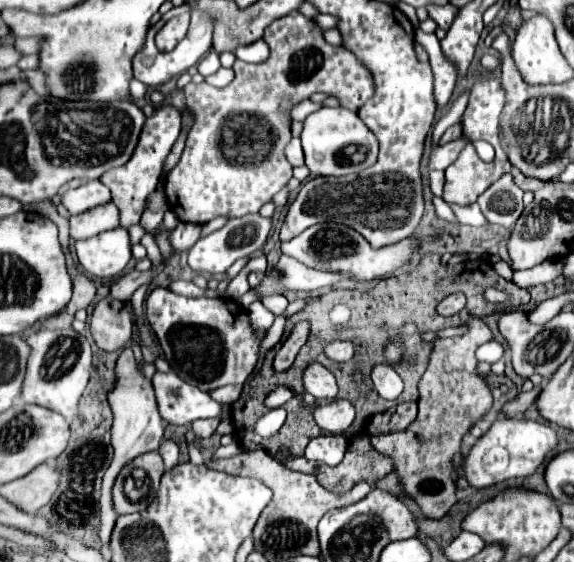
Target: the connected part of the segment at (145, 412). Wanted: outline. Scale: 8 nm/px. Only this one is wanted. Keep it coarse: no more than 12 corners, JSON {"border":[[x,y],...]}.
{"border":[[126,346],[116,362],[114,458],[102,478],[102,546],[116,526],[112,486],[136,456],[158,450],[164,424],[152,382]]}

